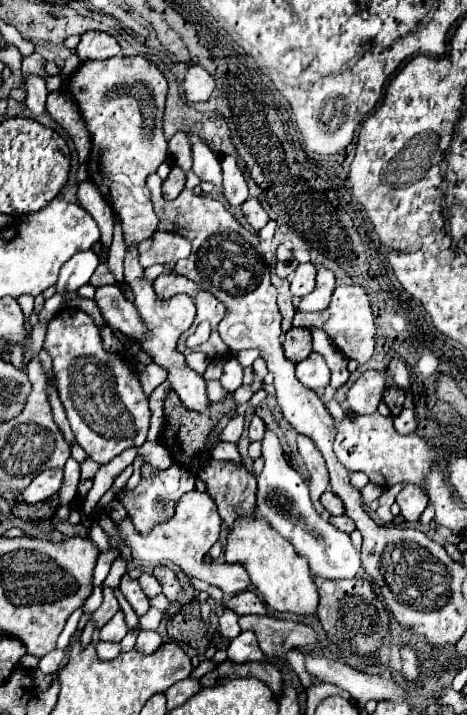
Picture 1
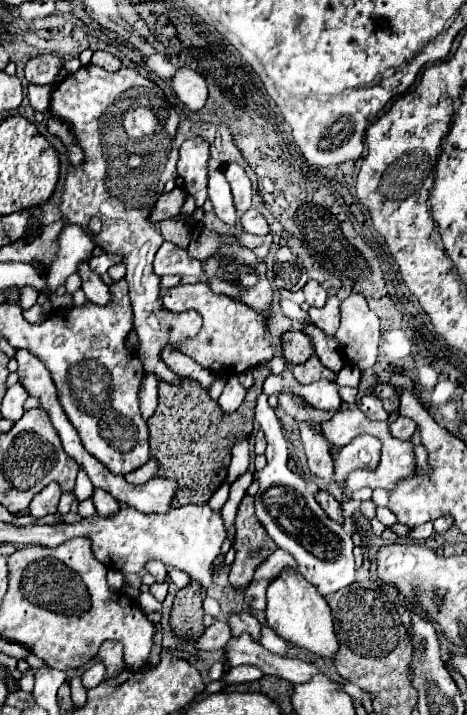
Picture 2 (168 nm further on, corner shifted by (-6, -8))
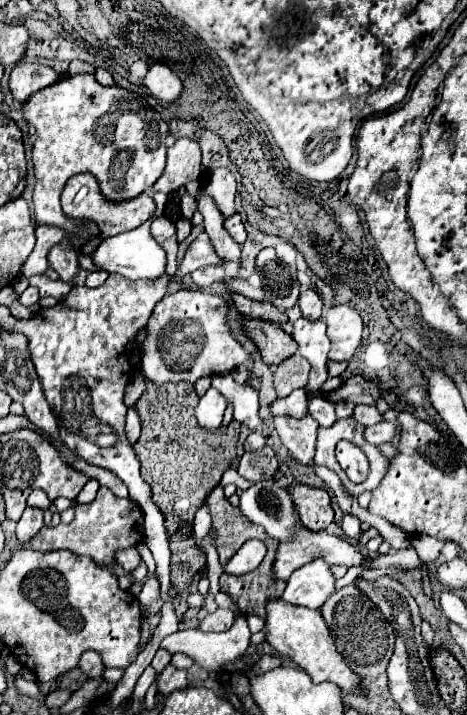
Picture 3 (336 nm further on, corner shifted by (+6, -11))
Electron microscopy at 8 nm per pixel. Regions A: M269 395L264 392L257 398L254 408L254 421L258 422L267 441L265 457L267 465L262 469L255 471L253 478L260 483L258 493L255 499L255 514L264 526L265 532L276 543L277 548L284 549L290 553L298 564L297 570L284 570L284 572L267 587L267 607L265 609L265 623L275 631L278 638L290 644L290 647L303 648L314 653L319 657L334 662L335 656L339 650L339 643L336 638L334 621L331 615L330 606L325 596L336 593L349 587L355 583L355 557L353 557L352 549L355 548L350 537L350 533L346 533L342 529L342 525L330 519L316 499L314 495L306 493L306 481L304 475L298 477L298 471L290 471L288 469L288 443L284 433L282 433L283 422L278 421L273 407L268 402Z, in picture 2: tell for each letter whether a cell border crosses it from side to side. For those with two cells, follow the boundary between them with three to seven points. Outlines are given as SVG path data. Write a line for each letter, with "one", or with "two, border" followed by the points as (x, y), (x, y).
A: two, border (296, 571), (310, 583), (324, 596)

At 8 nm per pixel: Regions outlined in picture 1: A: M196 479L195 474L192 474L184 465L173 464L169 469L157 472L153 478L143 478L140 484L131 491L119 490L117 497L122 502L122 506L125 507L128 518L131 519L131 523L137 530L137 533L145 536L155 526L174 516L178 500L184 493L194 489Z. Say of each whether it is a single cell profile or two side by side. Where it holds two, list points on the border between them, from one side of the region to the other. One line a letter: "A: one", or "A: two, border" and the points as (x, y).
A: one

